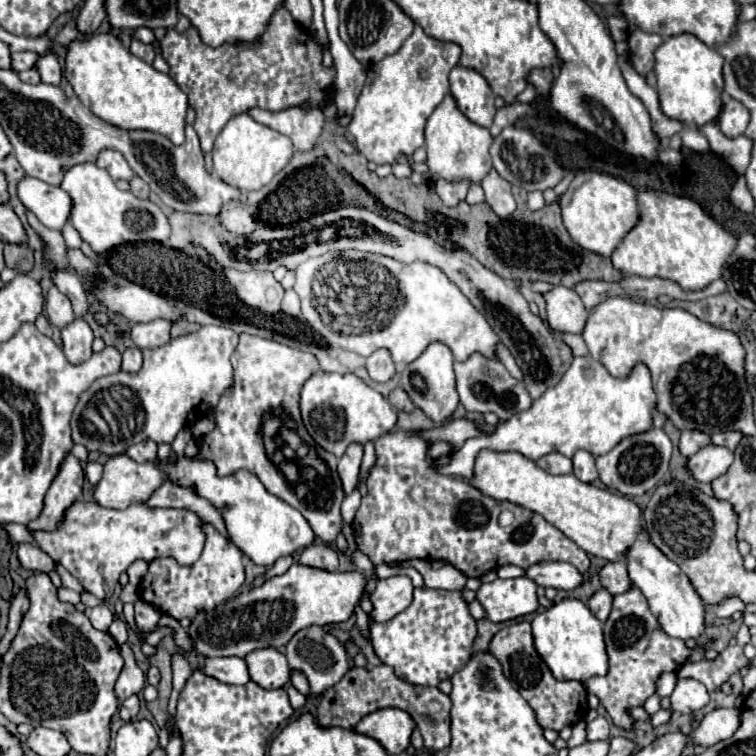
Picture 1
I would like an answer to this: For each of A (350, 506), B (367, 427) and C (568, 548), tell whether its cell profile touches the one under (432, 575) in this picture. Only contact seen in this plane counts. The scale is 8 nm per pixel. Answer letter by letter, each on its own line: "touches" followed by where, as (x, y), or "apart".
A: apart
B: apart
C: touches (456, 568)

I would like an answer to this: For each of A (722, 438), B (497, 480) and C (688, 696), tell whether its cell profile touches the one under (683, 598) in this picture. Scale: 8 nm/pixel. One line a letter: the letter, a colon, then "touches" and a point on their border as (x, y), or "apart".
A: apart
B: touches (632, 544)
C: apart

